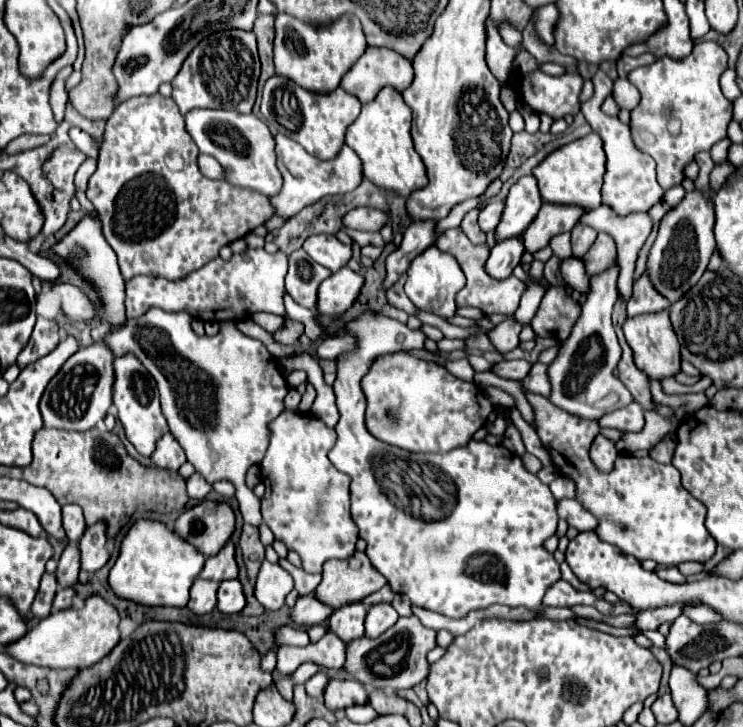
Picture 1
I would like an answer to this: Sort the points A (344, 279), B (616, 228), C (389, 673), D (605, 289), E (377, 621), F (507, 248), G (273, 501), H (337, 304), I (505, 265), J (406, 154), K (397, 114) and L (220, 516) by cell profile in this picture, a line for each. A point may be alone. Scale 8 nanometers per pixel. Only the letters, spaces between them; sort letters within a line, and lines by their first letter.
A H
B
C
D
E
F I
G
J K
L

